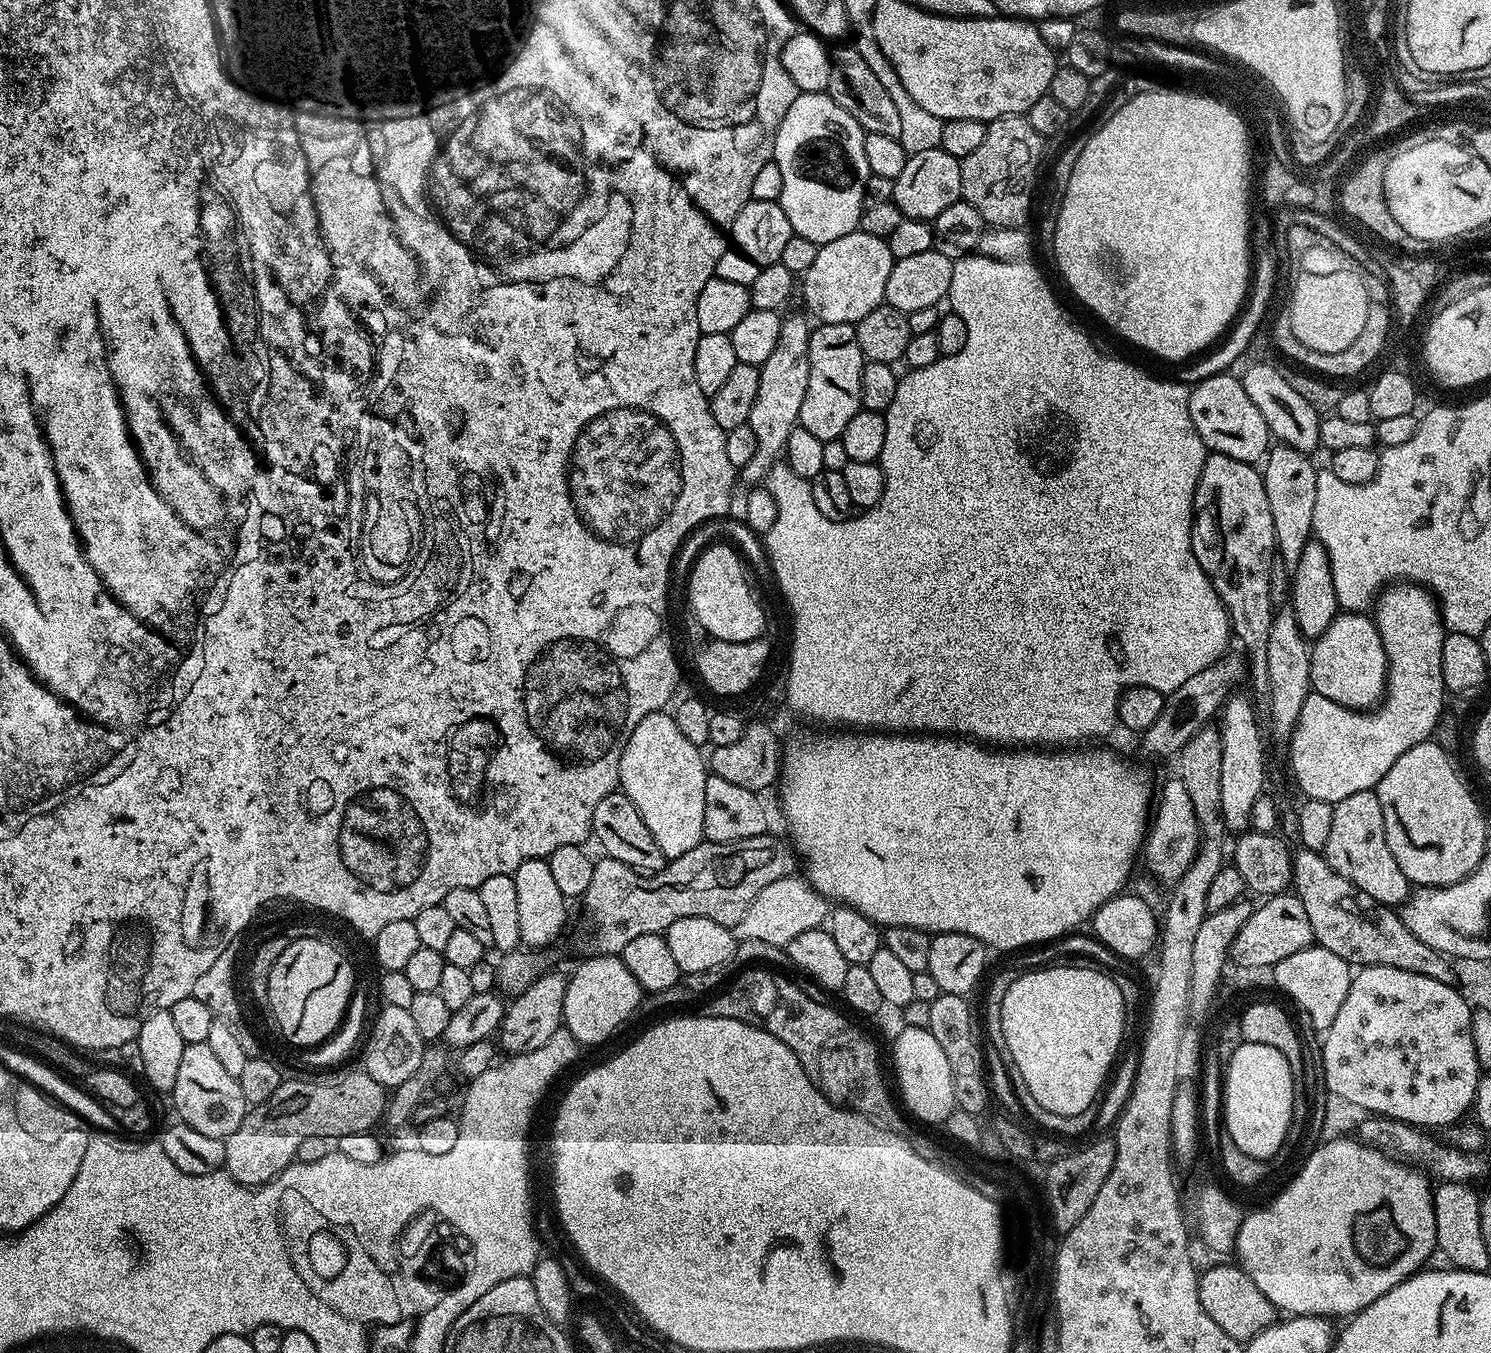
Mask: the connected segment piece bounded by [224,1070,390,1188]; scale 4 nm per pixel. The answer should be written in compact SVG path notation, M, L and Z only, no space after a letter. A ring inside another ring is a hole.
M363 1070L340 1072L329 1080L285 1079L266 1102L251 1105L244 1113L242 1126L224 1140L224 1168L246 1188L271 1184L297 1159L296 1151L304 1140L373 1131L375 1124L385 1119L389 1099L386 1089Z

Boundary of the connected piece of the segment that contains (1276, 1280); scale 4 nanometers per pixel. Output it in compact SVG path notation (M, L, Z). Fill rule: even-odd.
M1356 1138L1317 1143L1307 1153L1307 1156L1308 1161L1301 1166L1300 1173L1285 1186L1284 1193L1273 1204L1268 1204L1265 1208L1258 1209L1257 1212L1249 1211L1245 1215L1238 1230L1234 1256L1240 1267L1244 1269L1244 1273L1254 1282L1254 1286L1258 1286L1258 1290L1262 1290L1262 1294L1266 1294L1266 1298L1270 1298L1270 1302L1281 1313L1293 1316L1322 1316L1325 1318L1344 1316L1343 1318L1351 1318L1366 1306L1370 1306L1370 1302L1382 1298L1382 1294L1386 1294L1386 1290L1394 1290L1394 1286L1398 1286L1398 1282L1415 1276L1427 1265L1424 1263L1431 1258L1432 1252L1437 1251L1435 1210L1432 1207L1434 1188L1432 1184L1428 1185L1429 1177L1419 1167L1409 1163L1399 1163L1391 1156L1387 1156L1384 1152L1380 1152L1368 1144L1361 1143Z

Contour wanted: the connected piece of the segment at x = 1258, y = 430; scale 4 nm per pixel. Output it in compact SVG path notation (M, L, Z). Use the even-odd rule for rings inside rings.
M1232 374L1207 376L1189 391L1190 422L1194 422L1194 430L1198 430L1209 453L1226 454L1230 458L1238 458L1242 462L1255 465L1256 460L1260 462L1265 459L1270 448L1266 418L1262 418L1258 406L1250 402L1243 383L1237 377L1235 380L1228 375Z

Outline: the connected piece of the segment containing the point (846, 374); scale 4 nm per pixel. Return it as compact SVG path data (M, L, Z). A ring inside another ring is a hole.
M822 324L812 328L810 338L810 378L806 398L802 398L799 427L810 430L819 440L838 440L850 418L862 410L862 370L866 363L854 324Z

